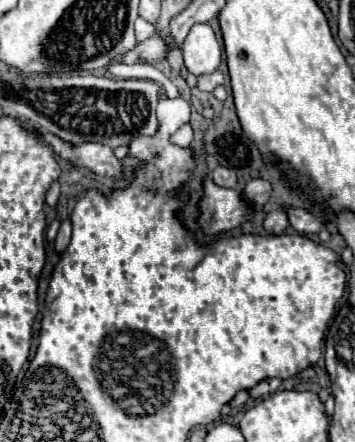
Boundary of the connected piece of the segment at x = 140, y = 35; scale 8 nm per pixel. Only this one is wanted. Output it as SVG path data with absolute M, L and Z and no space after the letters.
M137 18L137 22L135 22L135 34L137 34L137 40L147 40L147 36L155 34L153 24L147 24L147 20Z

